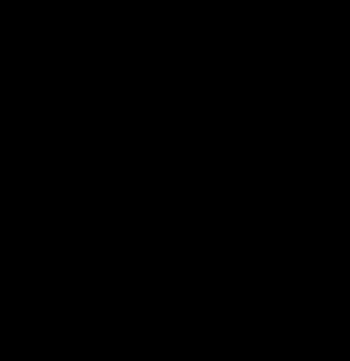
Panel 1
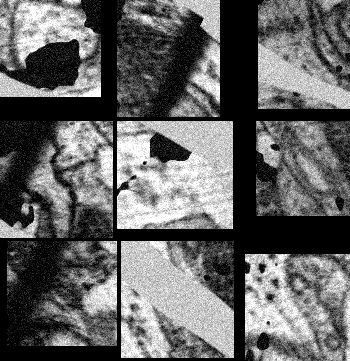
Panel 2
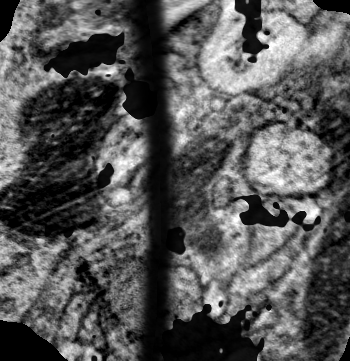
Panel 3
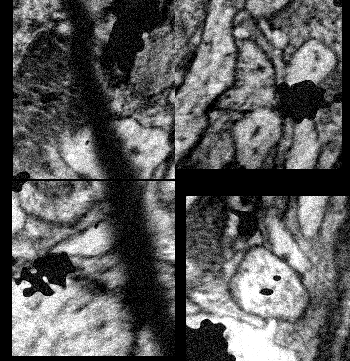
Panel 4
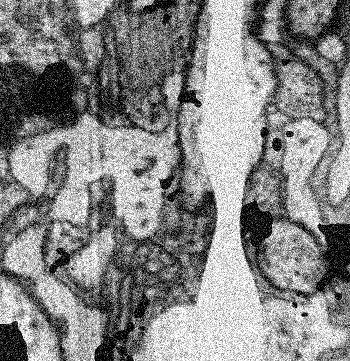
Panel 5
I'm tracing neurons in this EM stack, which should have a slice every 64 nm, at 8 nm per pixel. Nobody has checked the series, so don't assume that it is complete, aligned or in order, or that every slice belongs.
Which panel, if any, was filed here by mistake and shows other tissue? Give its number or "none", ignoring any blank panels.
none

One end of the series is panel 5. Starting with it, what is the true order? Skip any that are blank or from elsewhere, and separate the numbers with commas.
5, 4, 2, 3

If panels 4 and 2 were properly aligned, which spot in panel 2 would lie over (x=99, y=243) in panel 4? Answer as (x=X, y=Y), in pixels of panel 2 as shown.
(x=67, y=297)

